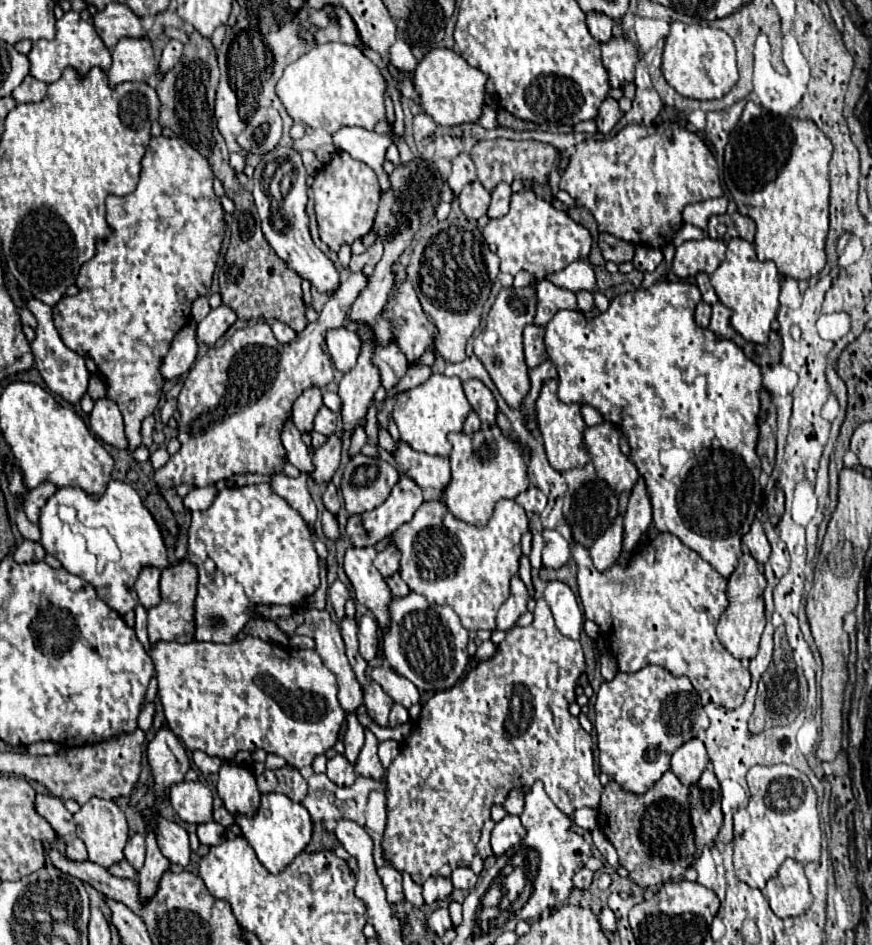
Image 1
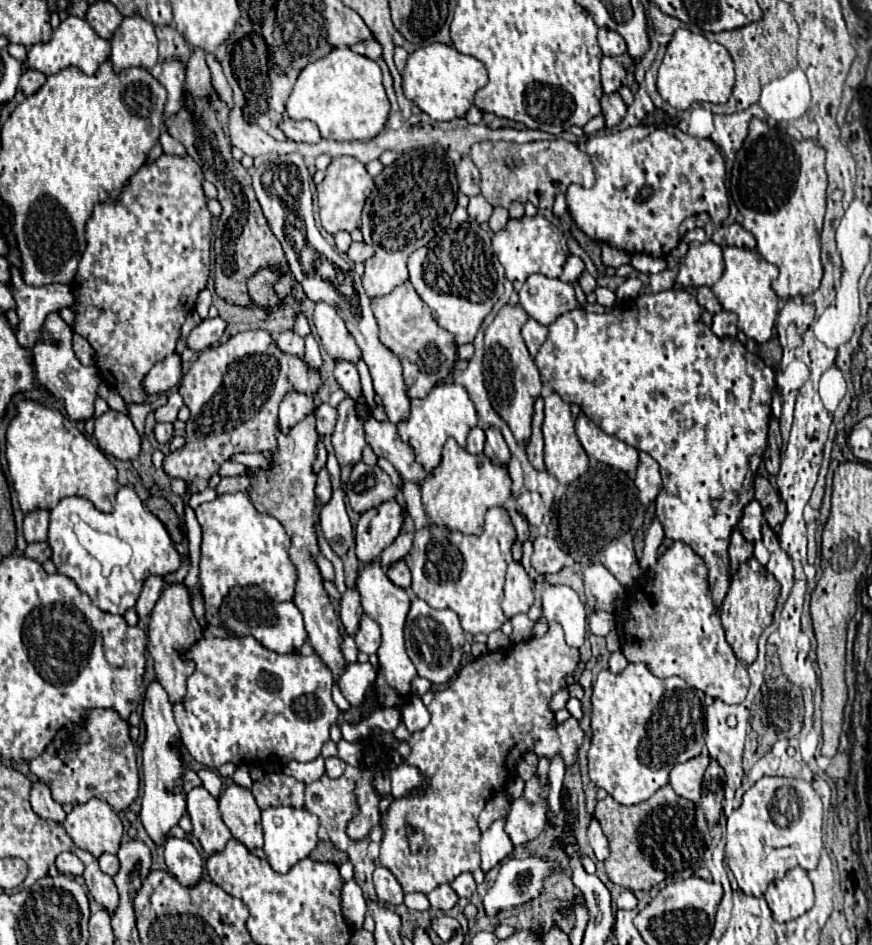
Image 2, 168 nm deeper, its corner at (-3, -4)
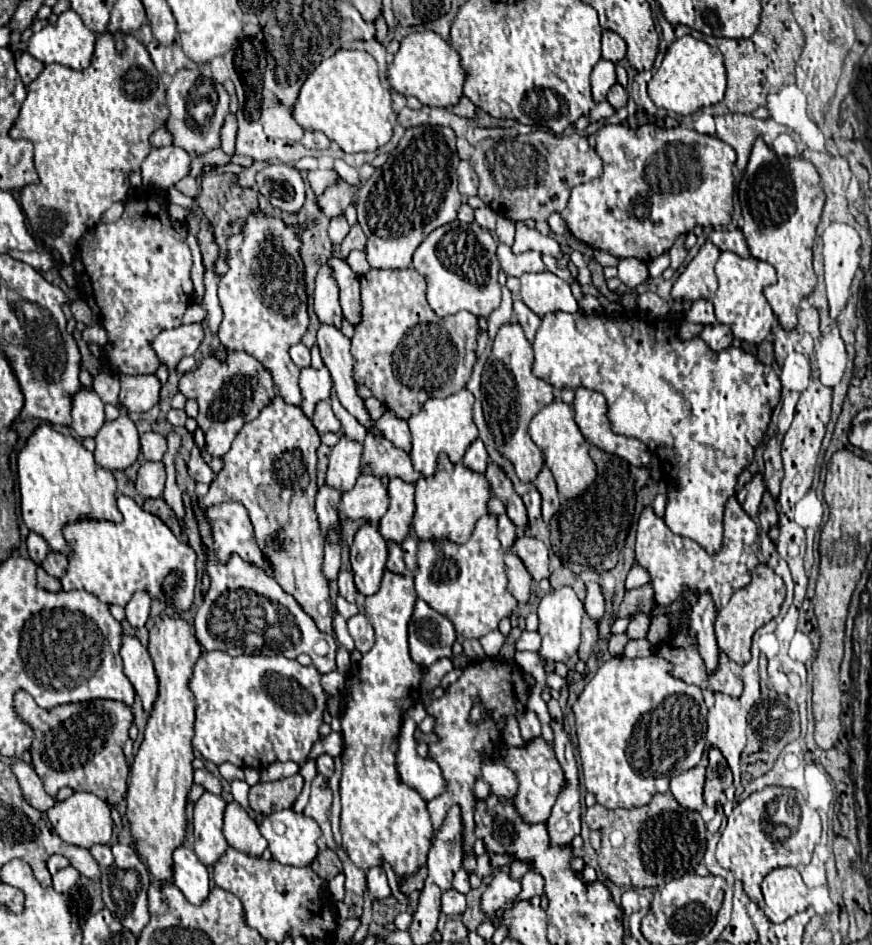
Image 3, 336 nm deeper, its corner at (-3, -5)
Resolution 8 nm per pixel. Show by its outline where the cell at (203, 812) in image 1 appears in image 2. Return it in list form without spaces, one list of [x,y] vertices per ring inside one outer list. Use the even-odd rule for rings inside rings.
[[[194,788],[188,794],[188,814],[194,826],[192,834],[202,844],[202,850],[206,854],[222,852],[232,834],[222,822],[216,798],[206,788]]]

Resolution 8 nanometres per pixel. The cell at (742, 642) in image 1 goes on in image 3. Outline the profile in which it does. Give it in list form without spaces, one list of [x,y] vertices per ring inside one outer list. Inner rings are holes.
[[[760,563],[754,573],[752,573],[752,581],[738,589],[730,603],[726,607],[722,607],[718,611],[716,617],[716,637],[718,637],[718,647],[722,651],[726,651],[726,655],[738,663],[744,665],[750,661],[750,647],[752,647],[752,635],[770,619],[774,619],[780,613],[780,605],[786,597],[786,587],[782,577],[778,577],[774,571],[770,571],[770,567],[766,567],[764,563]]]

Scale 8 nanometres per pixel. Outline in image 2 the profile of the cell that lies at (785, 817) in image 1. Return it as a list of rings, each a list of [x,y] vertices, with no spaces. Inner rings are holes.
[[[764,776],[750,790],[744,792],[742,804],[728,816],[724,862],[736,876],[742,892],[746,892],[748,896],[762,896],[772,880],[782,878],[784,872],[794,866],[800,866],[804,870],[816,868],[820,850],[822,850],[822,800],[814,792],[814,788],[804,780]]]

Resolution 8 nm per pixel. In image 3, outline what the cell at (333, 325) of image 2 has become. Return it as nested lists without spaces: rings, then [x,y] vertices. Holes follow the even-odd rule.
[[[320,267],[318,277],[316,277],[314,311],[316,311],[322,325],[332,325],[332,327],[340,329],[342,309],[340,309],[340,303],[338,303],[338,287],[336,287],[328,267]]]

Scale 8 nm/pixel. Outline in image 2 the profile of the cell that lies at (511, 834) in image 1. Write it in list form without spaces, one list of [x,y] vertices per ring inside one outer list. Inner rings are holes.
[[[530,778],[524,784],[524,792],[510,806],[506,832],[514,846],[522,846],[540,836],[548,824],[548,792],[550,782],[542,786],[538,778]]]

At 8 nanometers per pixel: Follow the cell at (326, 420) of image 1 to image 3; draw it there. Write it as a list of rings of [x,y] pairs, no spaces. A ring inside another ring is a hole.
[[[320,401],[320,403],[316,405],[312,423],[314,423],[314,427],[318,429],[318,433],[326,433],[326,431],[338,433],[338,431],[340,431],[340,421],[338,421],[336,415],[332,413],[330,401]]]

